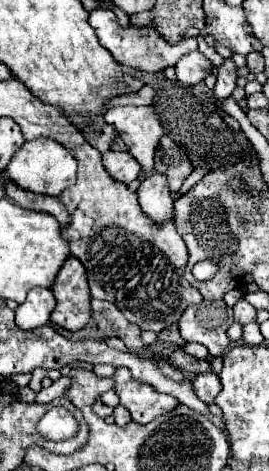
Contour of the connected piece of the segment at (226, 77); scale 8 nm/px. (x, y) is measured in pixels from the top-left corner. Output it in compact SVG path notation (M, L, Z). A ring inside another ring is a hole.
M224 58L224 64L218 68L218 80L214 86L214 96L216 98L228 98L234 88L236 88L236 66L232 62L232 58Z

